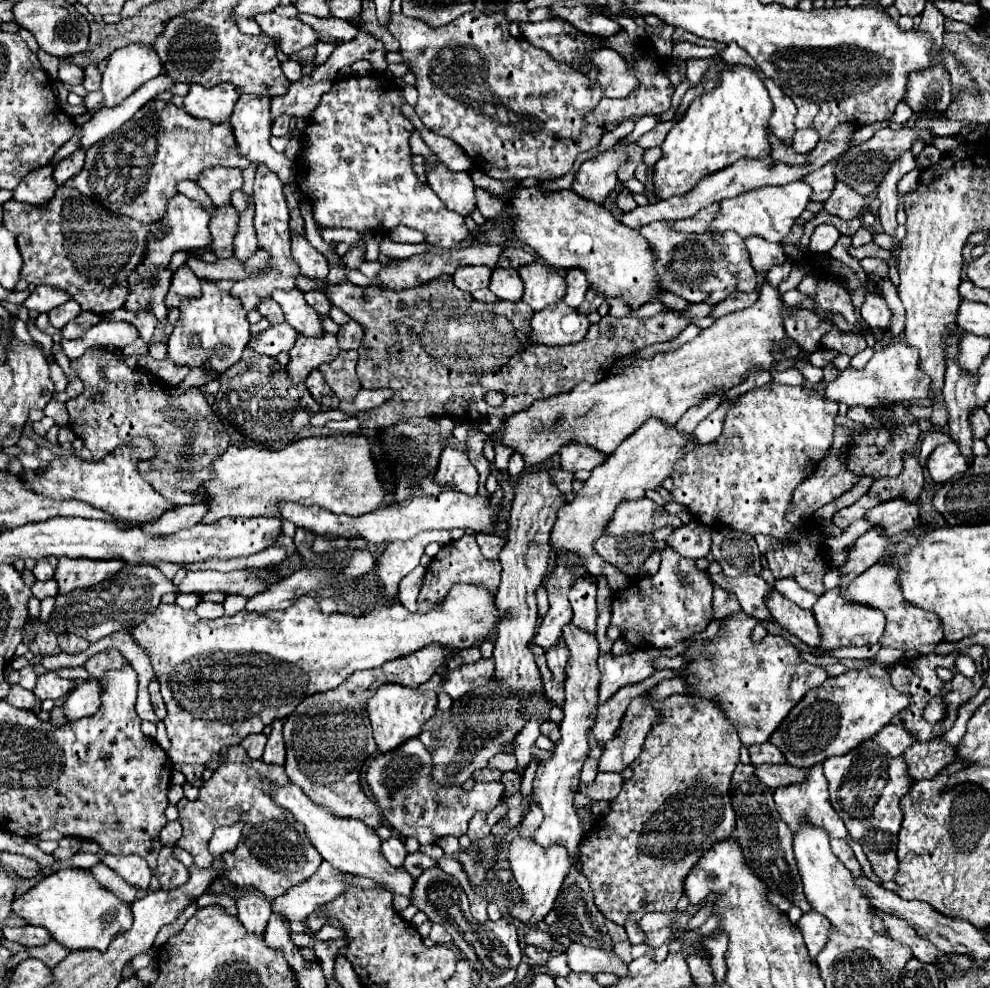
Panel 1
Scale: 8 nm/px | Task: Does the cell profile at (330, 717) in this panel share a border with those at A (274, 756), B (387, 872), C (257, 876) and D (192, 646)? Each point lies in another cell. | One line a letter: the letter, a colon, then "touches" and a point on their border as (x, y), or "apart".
A: touches (284, 741)
B: touches (327, 809)
C: touches (285, 773)
D: touches (372, 668)

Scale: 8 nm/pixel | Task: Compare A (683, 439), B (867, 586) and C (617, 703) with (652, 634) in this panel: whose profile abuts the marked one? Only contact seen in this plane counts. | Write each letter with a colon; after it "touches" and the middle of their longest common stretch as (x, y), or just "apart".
A: touches (625, 587)
B: apart
C: apart

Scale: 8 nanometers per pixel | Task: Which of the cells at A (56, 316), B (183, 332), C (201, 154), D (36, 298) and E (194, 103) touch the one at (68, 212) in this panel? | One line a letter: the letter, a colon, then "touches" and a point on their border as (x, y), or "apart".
A: touches (77, 302)
B: apart
C: touches (107, 207)
D: touches (56, 288)
E: apart

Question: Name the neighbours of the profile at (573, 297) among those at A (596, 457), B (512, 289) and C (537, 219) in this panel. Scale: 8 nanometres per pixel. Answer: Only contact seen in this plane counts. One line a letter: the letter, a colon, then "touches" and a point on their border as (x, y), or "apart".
A: apart
B: apart
C: touches (584, 273)

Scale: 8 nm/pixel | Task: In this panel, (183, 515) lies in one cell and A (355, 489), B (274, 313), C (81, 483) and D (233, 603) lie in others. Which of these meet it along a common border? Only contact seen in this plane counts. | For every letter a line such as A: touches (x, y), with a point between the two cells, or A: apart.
A: touches (204, 512)
B: apart
C: touches (159, 517)
D: apart

